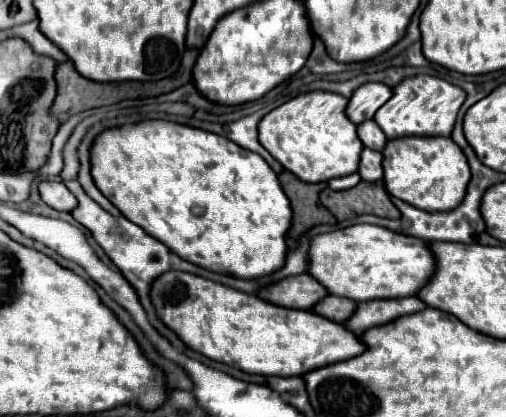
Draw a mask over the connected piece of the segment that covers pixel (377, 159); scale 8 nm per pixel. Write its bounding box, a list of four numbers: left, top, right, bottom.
[358,149,384,181]

